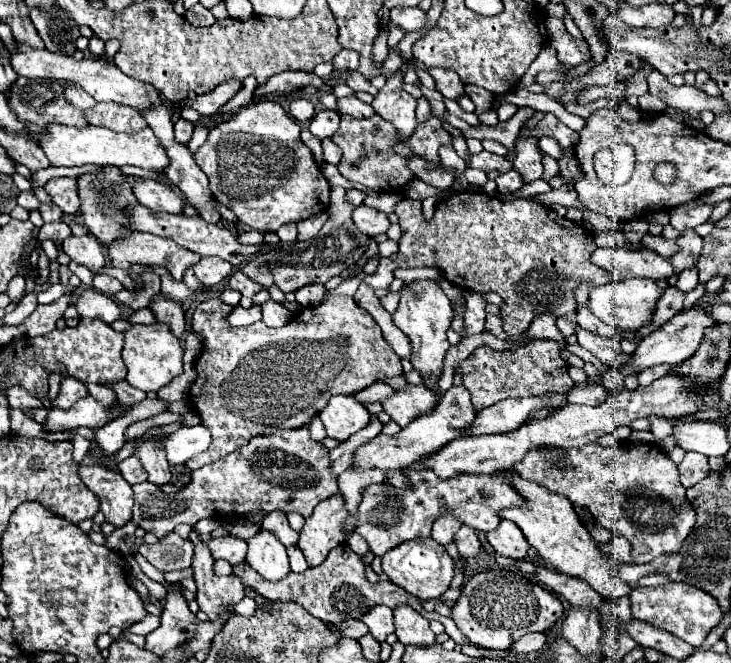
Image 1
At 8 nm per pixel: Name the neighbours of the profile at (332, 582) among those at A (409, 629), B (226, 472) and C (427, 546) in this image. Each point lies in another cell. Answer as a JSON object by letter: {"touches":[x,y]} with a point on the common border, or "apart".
{"A":{"touches":[413,608]},"B":"apart","C":{"touches":[404,590]}}

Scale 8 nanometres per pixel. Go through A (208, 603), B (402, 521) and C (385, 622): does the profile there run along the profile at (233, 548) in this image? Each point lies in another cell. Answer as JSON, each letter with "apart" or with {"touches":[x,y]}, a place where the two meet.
{"A":{"touches":[210,552]},"B":"apart","C":"apart"}

